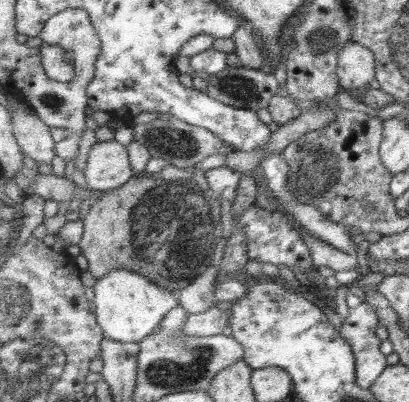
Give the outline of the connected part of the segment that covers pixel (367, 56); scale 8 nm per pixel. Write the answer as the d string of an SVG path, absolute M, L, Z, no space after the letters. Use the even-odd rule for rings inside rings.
M349 42L340 53L338 74L344 90L369 85L377 77L376 53L359 42Z

